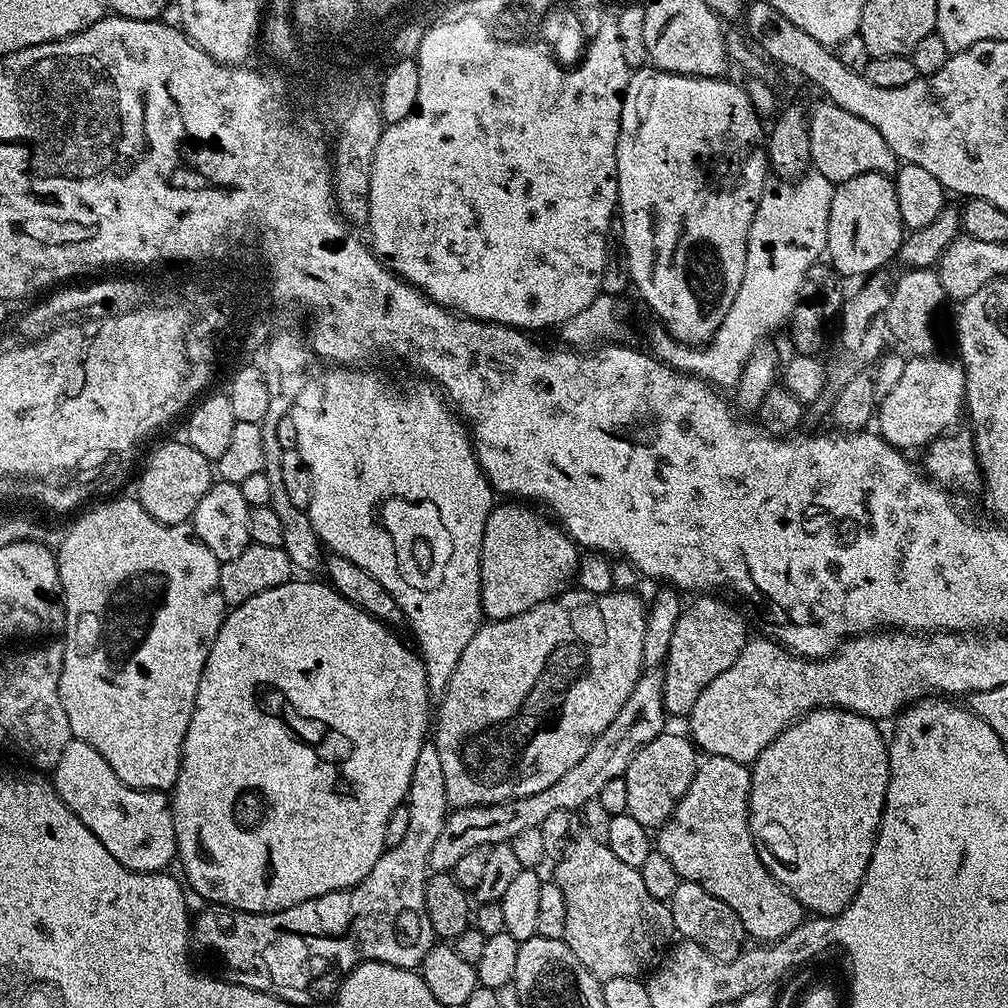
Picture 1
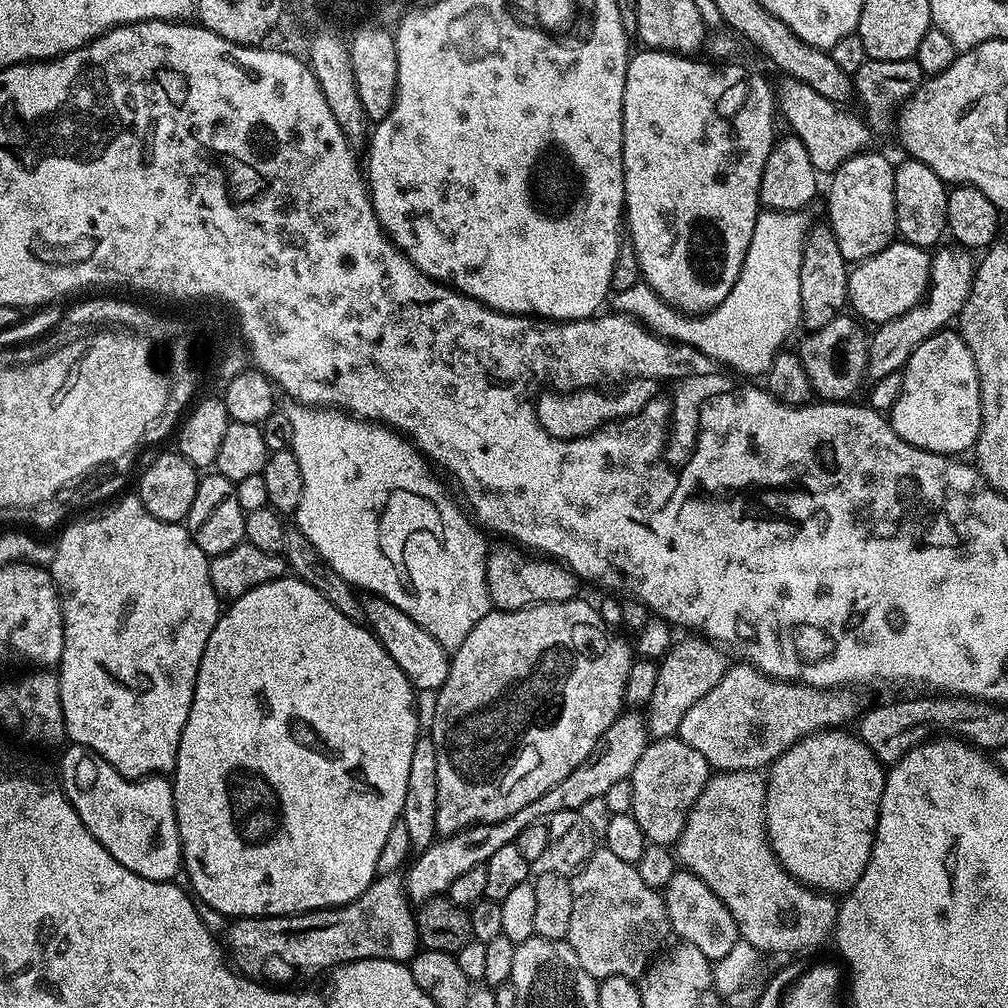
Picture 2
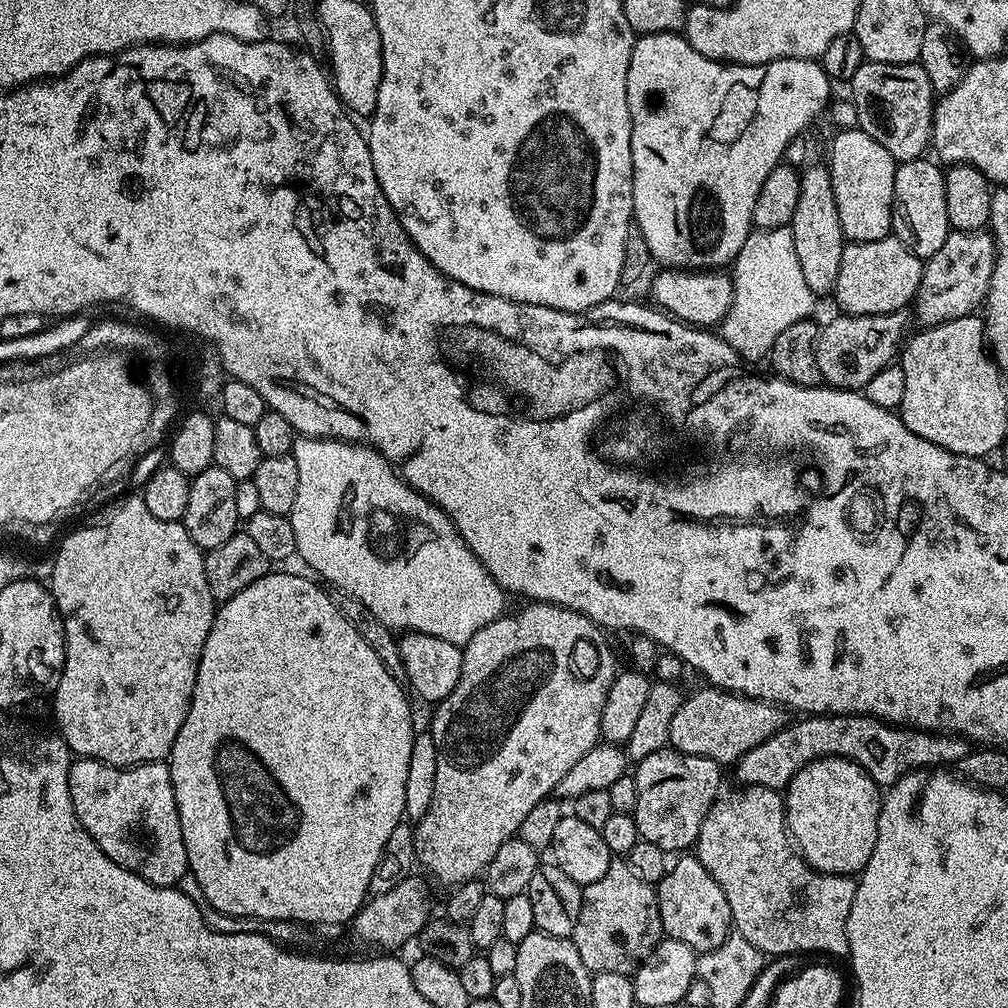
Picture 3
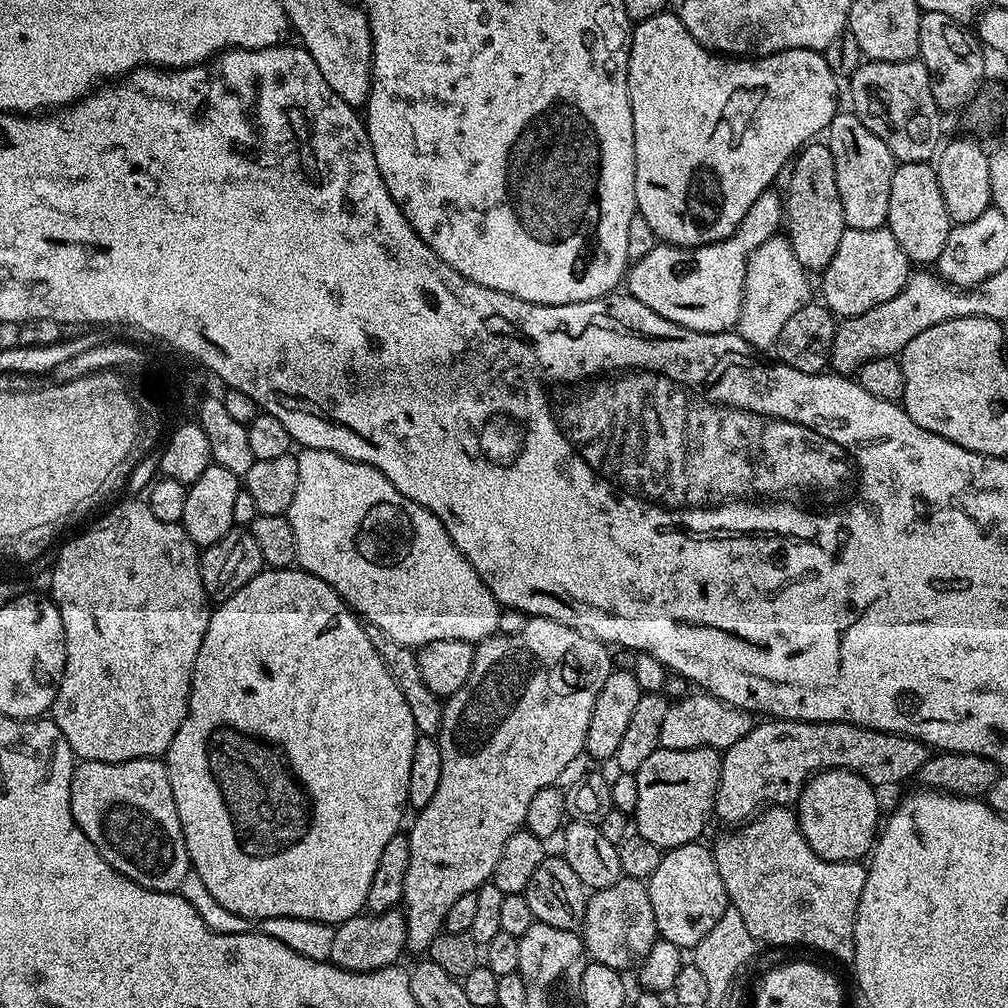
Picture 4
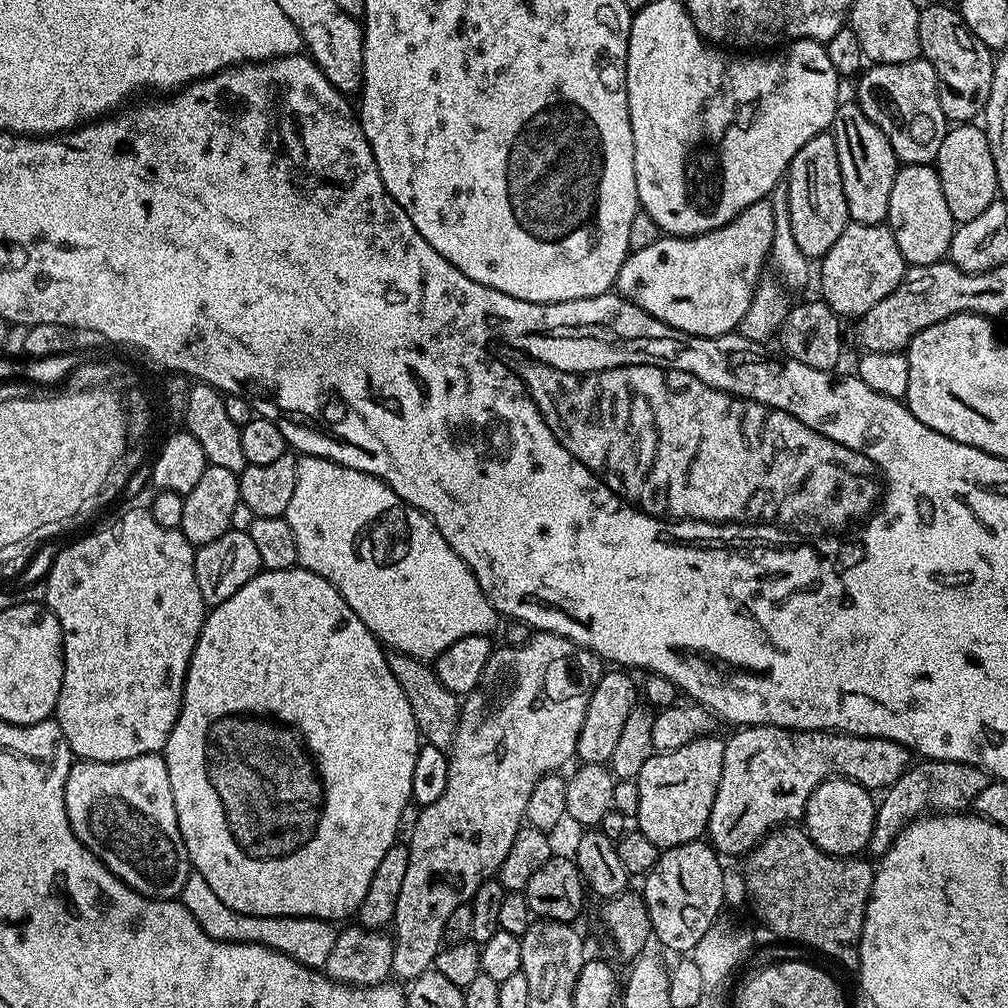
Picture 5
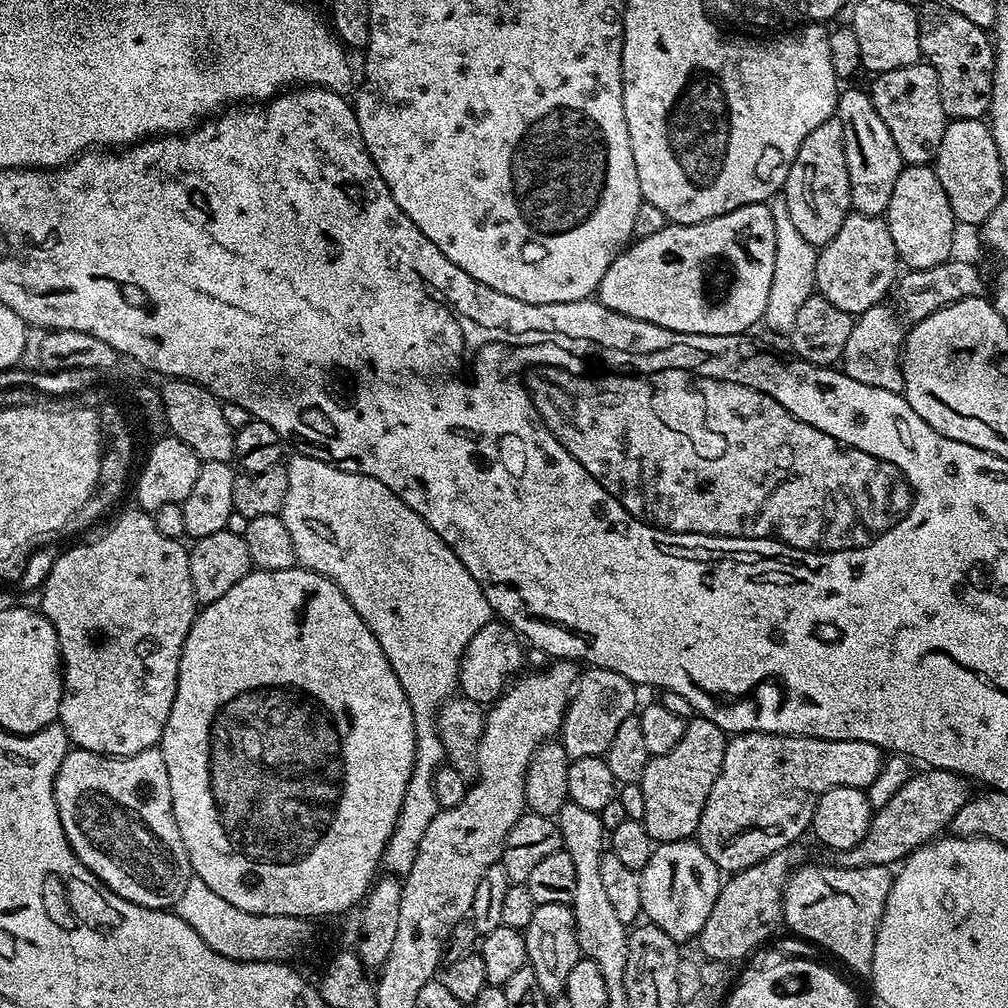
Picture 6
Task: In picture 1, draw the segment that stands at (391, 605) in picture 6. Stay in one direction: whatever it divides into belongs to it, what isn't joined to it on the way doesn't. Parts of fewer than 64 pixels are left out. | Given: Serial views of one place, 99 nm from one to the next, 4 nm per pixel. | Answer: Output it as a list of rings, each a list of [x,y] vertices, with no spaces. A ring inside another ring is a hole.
[[[332,366],[329,372],[321,376],[313,375],[302,386],[302,394],[292,407],[291,416],[294,426],[298,429],[297,450],[308,463],[312,475],[312,497],[310,506],[306,509],[310,522],[318,534],[321,545],[329,553],[350,558],[354,566],[362,566],[366,574],[378,578],[386,590],[400,607],[403,619],[408,620],[412,632],[416,635],[415,647],[424,661],[426,682],[436,680],[436,688],[446,688],[444,674],[454,674],[454,666],[458,666],[458,658],[462,658],[462,650],[470,638],[480,629],[482,613],[480,611],[480,551],[482,550],[482,534],[486,530],[486,518],[494,507],[494,489],[488,482],[488,475],[476,457],[476,450],[472,447],[469,429],[465,421],[450,407],[449,401],[439,391],[428,388],[412,388],[401,396],[396,396],[396,388],[388,380],[383,380],[376,372],[363,372],[360,366]]]

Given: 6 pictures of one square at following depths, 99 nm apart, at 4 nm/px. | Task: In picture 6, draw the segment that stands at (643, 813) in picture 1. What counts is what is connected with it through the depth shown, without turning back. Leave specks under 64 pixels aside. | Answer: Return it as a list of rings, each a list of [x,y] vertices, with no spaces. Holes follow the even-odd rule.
[[[696,714],[685,723],[682,738],[674,750],[649,759],[639,785],[642,798],[646,798],[646,814],[642,823],[653,841],[669,844],[695,837],[706,798],[710,798],[710,790],[714,790],[714,782],[718,782],[728,742],[729,737],[722,729]]]

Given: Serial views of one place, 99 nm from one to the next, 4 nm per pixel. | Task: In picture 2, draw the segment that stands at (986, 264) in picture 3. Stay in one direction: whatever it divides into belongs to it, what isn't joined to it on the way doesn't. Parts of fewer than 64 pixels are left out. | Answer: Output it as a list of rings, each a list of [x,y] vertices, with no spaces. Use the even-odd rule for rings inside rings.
[[[949,243],[949,248],[940,246],[931,253],[932,265],[930,266],[930,278],[928,279],[928,291],[923,300],[916,304],[906,314],[898,314],[894,318],[885,320],[875,325],[868,341],[868,370],[866,373],[869,381],[875,382],[886,378],[886,374],[894,374],[903,369],[908,361],[908,355],[926,338],[930,338],[936,332],[945,331],[948,324],[959,317],[962,306],[972,289],[972,279],[976,273],[974,256],[969,249],[961,248],[959,244]]]

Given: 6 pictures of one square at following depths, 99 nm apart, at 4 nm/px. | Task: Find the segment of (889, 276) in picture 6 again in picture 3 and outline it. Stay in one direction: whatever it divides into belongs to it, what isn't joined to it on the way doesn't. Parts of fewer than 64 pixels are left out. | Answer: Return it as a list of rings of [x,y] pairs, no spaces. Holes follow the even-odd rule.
[[[891,234],[874,242],[848,242],[842,250],[842,266],[838,266],[834,297],[850,316],[898,312],[915,301],[923,273],[921,257]]]

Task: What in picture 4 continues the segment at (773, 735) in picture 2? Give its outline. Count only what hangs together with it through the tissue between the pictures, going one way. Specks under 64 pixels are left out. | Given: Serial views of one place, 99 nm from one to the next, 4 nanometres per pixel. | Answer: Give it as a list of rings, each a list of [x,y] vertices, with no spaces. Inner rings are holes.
[[[696,694],[688,696],[669,707],[660,731],[660,747],[670,750],[690,750],[691,748],[715,748],[723,750],[734,746],[738,738],[746,738],[754,726],[754,716],[733,704],[722,702],[716,696]]]

